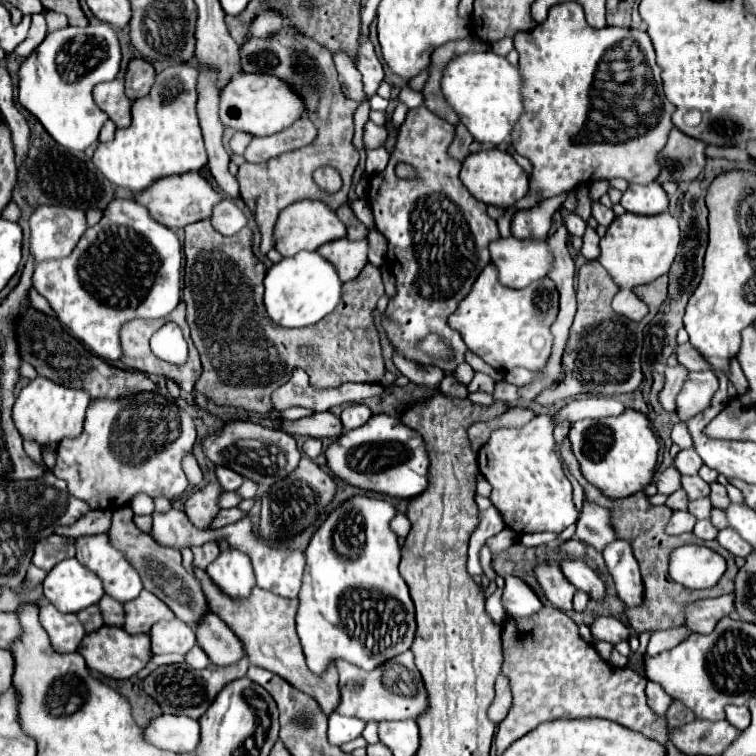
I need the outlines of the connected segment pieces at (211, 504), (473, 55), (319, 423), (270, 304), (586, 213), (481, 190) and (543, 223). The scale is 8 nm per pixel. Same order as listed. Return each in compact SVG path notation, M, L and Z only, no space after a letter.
M218 481L206 483L202 489L198 489L194 495L190 495L184 503L184 513L186 517L200 529L210 527L214 517L218 515L218 499L224 493L222 485Z
M470 51L456 55L442 71L442 93L446 103L480 143L498 145L508 141L514 123L522 115L520 87L522 79L518 67L510 65L506 57L500 57L492 51Z
M330 411L324 413L314 413L310 417L302 417L296 421L288 421L288 419L280 419L280 431L286 431L290 435L304 435L304 437L332 437L336 439L342 433L342 423L336 415L332 415Z
M302 251L294 257L272 265L264 279L264 305L274 323L280 327L308 327L332 313L342 295L342 281L332 263L316 251Z
M588 184L576 187L576 209L574 209L574 213L578 217L582 217L584 221L588 221L588 217L590 217L590 195L588 190Z
M490 149L490 151L478 151L466 157L460 171L462 183L468 187L468 191L486 205L496 205L502 209L512 207L516 201L520 201L528 193L528 175L526 171L512 159L512 155Z
M567 192L546 199L532 209L522 209L512 219L512 235L518 239L546 239L554 212L562 207Z

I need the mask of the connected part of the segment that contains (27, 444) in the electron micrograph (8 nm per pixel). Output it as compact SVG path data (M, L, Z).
M24 441L24 449L26 449L28 457L30 457L34 463L38 463L38 465L46 471L46 465L44 465L44 461L42 461L42 453L40 453L38 443L34 443L34 441Z

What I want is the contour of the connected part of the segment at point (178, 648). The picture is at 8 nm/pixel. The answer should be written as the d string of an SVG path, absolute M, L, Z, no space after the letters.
M180 619L172 621L158 621L150 629L150 651L154 655L162 653L188 653L196 645L196 635L192 627L182 623Z

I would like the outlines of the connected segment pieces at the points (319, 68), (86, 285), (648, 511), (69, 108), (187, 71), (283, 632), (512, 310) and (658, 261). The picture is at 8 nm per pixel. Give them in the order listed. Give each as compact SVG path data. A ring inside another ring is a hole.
M284 23L284 27L272 35L270 39L254 39L248 37L248 41L240 49L242 57L242 69L244 73L270 73L286 81L304 101L306 101L306 115L318 129L318 137L314 143L296 149L288 155L278 155L276 159L268 159L266 163L242 163L238 167L236 179L240 183L240 197L248 205L248 209L254 213L256 225L260 229L262 241L260 241L260 253L266 255L270 249L274 249L274 223L278 213L292 205L294 201L310 199L310 201L322 201L330 209L338 209L346 203L350 185L352 185L352 173L358 165L358 151L352 143L354 137L354 123L352 115L356 111L356 103L344 97L342 87L338 83L338 73L334 69L332 53L318 45L316 41L304 37L298 33L292 25ZM330 165L342 175L342 191L338 193L324 193L318 189L318 185L312 179L312 173L318 167Z
M112 199L110 207L106 207L102 219L94 227L86 229L86 233L82 235L82 239L78 241L78 245L74 247L74 251L66 259L48 259L46 263L38 263L36 265L36 271L34 271L34 289L38 289L40 295L44 295L50 301L50 305L56 311L60 323L64 325L65 329L71 331L69 333L74 338L82 341L84 347L88 347L88 350L94 353L94 355L98 355L100 359L116 361L122 355L122 349L120 349L120 327L122 327L122 323L126 323L130 319L138 319L138 317L142 317L142 319L168 317L170 311L178 305L178 301L180 301L180 269L182 269L182 247L180 247L180 241L178 241L176 233L172 229L166 229L164 225L156 223L148 215L146 207L136 205L136 201L132 201L132 199Z
M564 439L562 445L560 445L560 453L568 465L568 471L574 475L574 479L582 485L584 489L584 501L588 503L598 503L602 507L606 507L608 511L612 511L612 519L610 519L610 525L614 527L616 531L616 537L620 539L628 539L630 545L632 545L632 551L634 551L634 557L636 561L640 563L640 571L642 571L642 579L644 579L644 605L642 607L636 607L636 609L628 609L628 619L630 619L630 625L636 633L642 633L642 631L656 631L656 629L670 629L670 627L678 627L682 625L682 611L688 603L692 601L698 601L698 599L704 599L704 597L718 597L718 595L726 595L726 593L732 593L734 591L734 577L738 573L738 567L734 563L734 555L730 555L718 541L702 541L698 539L696 535L688 533L688 535L666 535L666 523L670 521L670 507L666 505L652 505L648 501L648 495L646 493L636 493L636 495L630 495L626 499L606 499L598 489L594 489L594 485L590 485L582 473L580 473L580 465L576 461L576 457L572 455L570 451L570 441ZM686 543L700 543L700 545L706 545L710 549L714 549L716 553L720 553L726 563L728 563L728 569L726 573L722 575L720 583L714 585L712 589L702 589L702 591L688 591L686 587L682 587L680 583L674 583L668 575L668 563L670 563L670 553L680 547L680 545L686 545Z
M106 23L56 29L18 67L18 103L42 123L56 143L84 151L98 141L98 133L108 119L94 103L92 89L96 83L116 77L120 57L118 37Z
M192 63L172 65L156 73L154 87L150 87L150 93L142 99L132 101L132 125L128 129L118 129L114 141L100 143L96 147L92 159L98 171L102 171L102 175L114 185L126 187L132 193L146 189L150 183L154 183L154 179L160 179L166 175L200 171L208 163L208 155L202 143L202 131L196 115L196 99L198 99L196 83L198 83L198 69Z
M196 569L196 577L202 583L202 591L206 595L208 607L236 633L236 637L242 641L244 651L246 651L252 665L268 669L268 671L280 675L282 679L290 681L298 691L316 699L326 715L332 715L336 711L336 707L340 703L340 687L338 687L336 667L330 665L324 675L314 675L306 667L306 659L302 655L302 647L300 647L300 641L296 635L296 623L294 623L298 599L284 599L284 597L278 597L270 591L254 587L248 599L236 601L236 599L230 599L228 595L224 595L210 581L206 571Z
M486 265L470 295L466 295L458 309L448 317L448 323L462 335L472 353L498 371L512 367L542 369L546 367L552 351L554 337L550 333L550 325L554 323L556 315L558 291L550 277L540 279L524 289L508 289L498 283L494 265Z
M624 213L610 223L606 235L600 239L598 263L610 273L610 277L620 287L636 287L666 275L680 243L678 221L670 213L660 213L652 217Z

